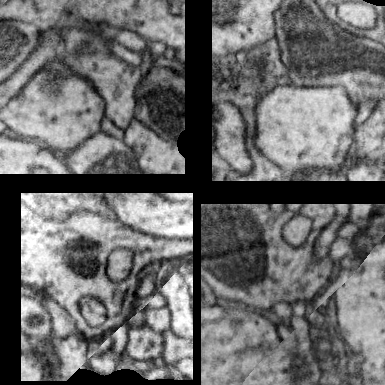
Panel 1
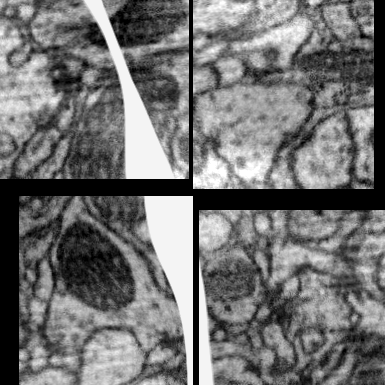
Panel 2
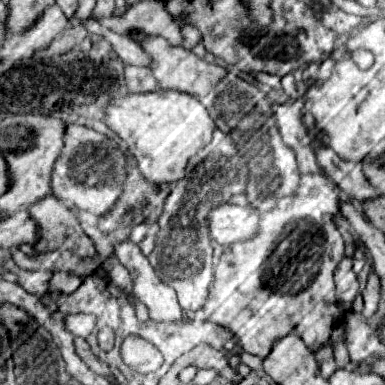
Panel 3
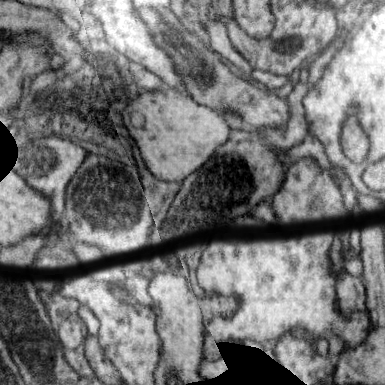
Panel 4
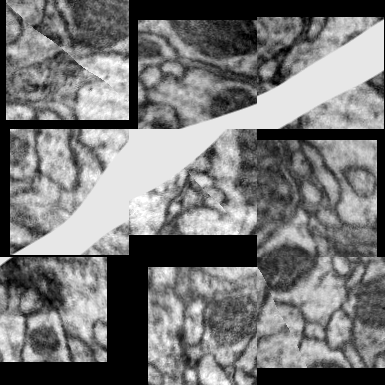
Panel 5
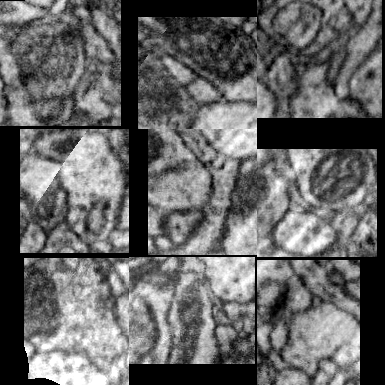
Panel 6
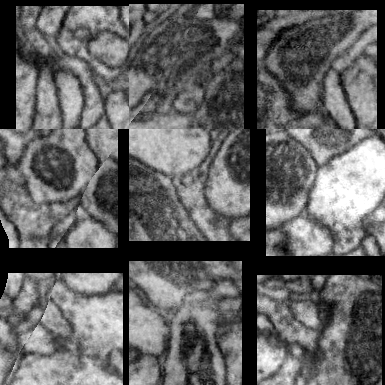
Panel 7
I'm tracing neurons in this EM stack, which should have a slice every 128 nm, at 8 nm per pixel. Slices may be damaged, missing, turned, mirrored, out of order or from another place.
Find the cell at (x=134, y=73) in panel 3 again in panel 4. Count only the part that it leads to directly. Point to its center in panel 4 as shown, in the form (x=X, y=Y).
(x=145, y=80)

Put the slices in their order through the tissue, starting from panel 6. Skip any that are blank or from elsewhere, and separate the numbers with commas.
6, 7, 4, 3, 2, 5, 1

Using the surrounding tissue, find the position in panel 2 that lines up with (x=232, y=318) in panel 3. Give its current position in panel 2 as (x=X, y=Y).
(x=160, y=324)

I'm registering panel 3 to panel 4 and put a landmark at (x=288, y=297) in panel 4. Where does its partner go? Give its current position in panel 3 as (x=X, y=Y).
(x=295, y=329)

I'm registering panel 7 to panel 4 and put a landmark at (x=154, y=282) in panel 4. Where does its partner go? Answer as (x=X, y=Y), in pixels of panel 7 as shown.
(x=217, y=302)

